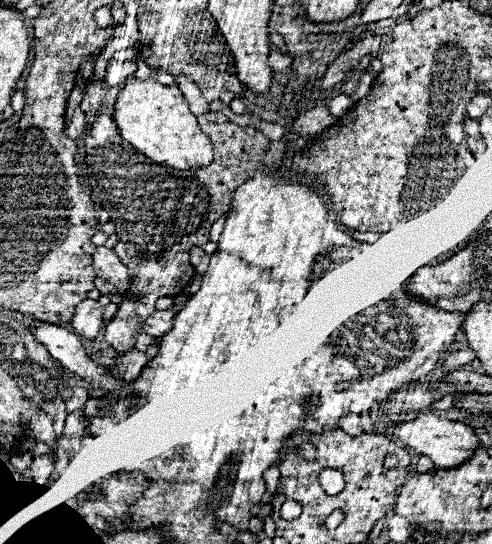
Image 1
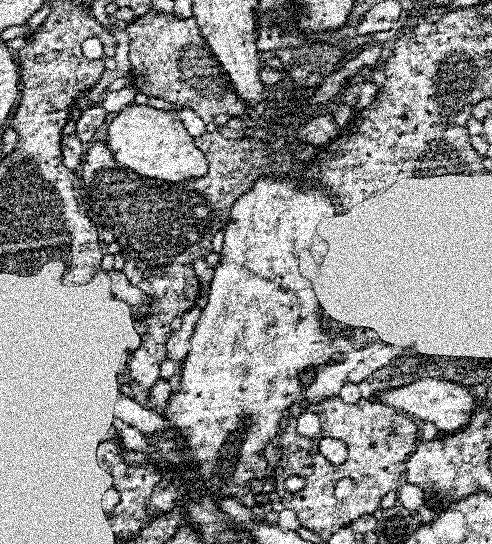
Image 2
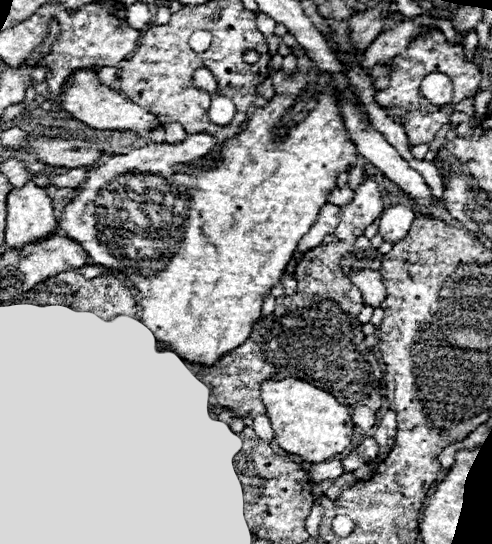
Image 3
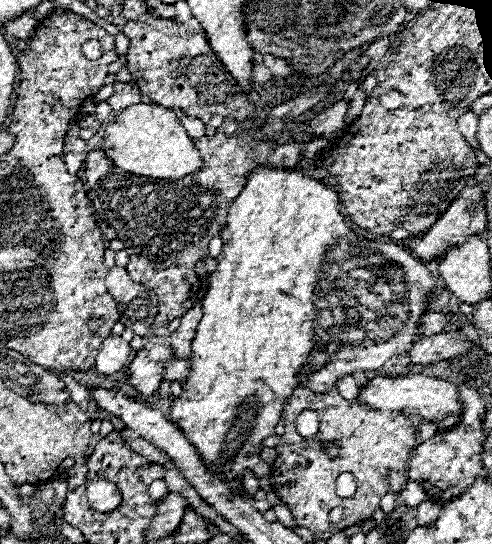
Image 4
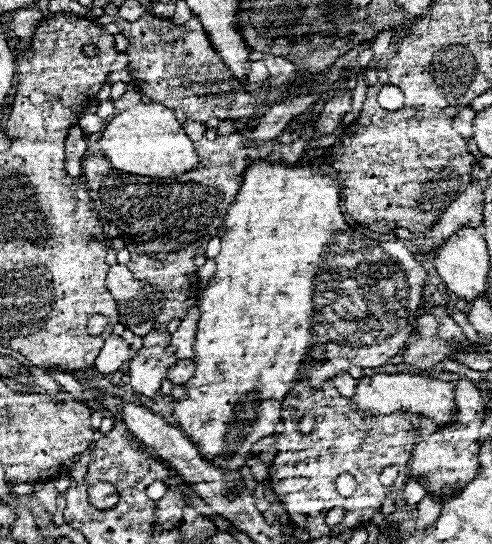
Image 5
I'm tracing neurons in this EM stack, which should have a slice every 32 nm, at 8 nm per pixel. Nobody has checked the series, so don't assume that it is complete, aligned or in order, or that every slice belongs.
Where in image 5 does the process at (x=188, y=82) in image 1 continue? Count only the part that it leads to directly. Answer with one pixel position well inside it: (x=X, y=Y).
(x=196, y=131)

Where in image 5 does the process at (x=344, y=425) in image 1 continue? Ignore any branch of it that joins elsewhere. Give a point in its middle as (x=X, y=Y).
(x=347, y=386)

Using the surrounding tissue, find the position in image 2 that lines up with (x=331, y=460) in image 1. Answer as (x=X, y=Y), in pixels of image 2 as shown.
(x=333, y=432)

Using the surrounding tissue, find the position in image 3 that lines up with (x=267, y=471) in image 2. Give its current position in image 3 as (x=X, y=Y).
(x=273, y=74)

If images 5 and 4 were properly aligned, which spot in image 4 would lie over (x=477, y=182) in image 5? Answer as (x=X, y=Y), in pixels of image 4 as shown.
(x=477, y=182)

